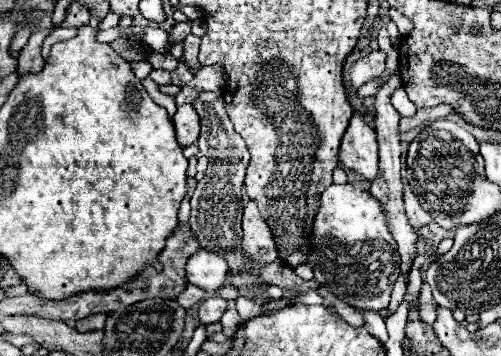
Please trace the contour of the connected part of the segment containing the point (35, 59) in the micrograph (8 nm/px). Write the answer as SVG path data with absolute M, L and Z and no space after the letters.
M39 28L31 34L29 42L21 50L21 56L17 60L17 74L25 76L29 72L39 72L45 66L45 60L41 58L41 44L45 36L49 34L49 28Z

